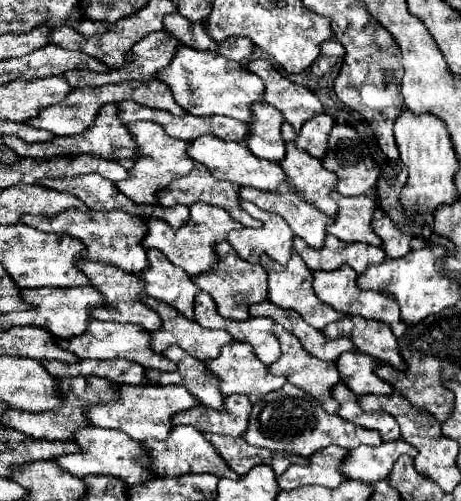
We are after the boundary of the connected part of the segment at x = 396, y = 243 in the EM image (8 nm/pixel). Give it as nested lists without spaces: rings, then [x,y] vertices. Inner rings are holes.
[[[387,215],[373,221],[373,231],[383,241],[381,247],[385,251],[385,257],[397,259],[397,257],[403,257],[409,251],[409,241],[413,239],[413,235],[401,233],[401,229]]]

